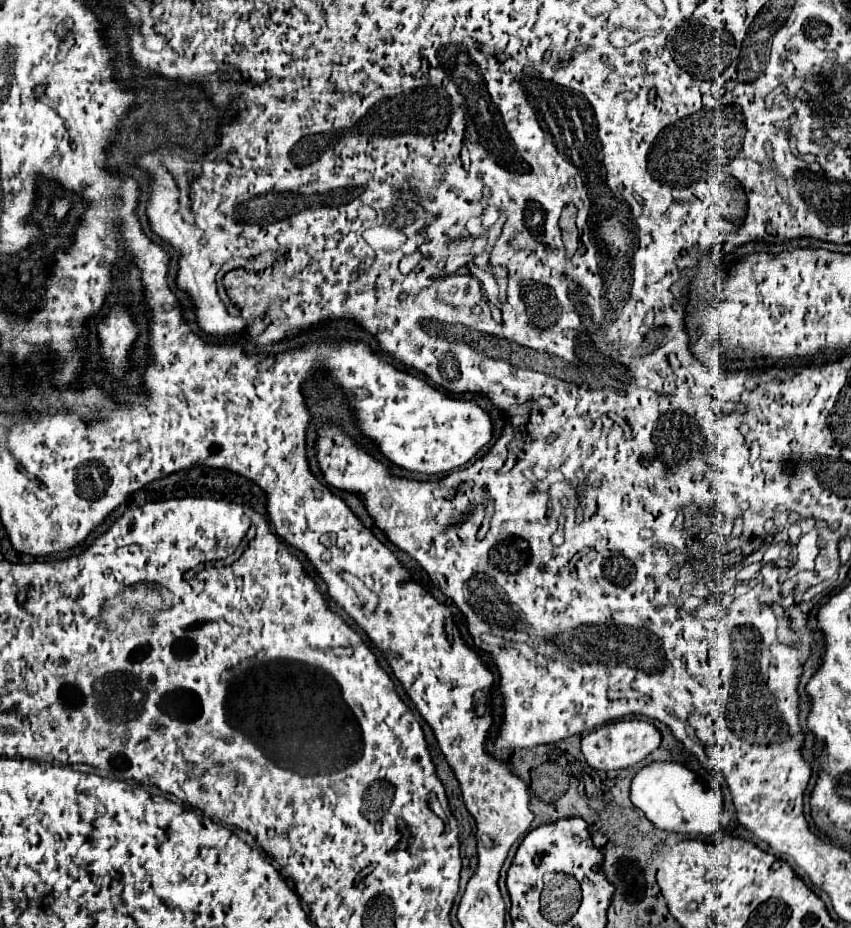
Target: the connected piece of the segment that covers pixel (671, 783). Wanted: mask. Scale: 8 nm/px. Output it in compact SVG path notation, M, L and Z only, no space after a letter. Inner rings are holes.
M656 761L642 767L632 779L632 803L644 811L654 827L674 833L712 835L720 831L722 791L704 787L696 773L676 761Z

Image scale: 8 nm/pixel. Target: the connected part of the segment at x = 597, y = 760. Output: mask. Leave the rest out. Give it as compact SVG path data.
M620 719L602 727L596 727L592 733L582 737L582 753L592 769L600 771L614 771L614 769L626 769L634 763L640 763L646 759L654 749L660 747L660 733L658 729L648 721L638 719Z

